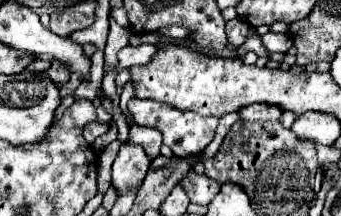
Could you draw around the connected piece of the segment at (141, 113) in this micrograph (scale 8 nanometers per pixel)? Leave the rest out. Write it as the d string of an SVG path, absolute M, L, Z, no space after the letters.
M133 98L133 100L129 100L129 112L133 114L135 124L157 128L163 134L163 144L169 146L173 150L173 154L177 154L177 156L199 154L203 148L207 148L209 142L215 136L217 124L219 124L219 118L215 118L215 116L205 118L205 116L199 116L199 114L194 112L184 112L177 108L171 108L167 104L155 102L155 100Z

